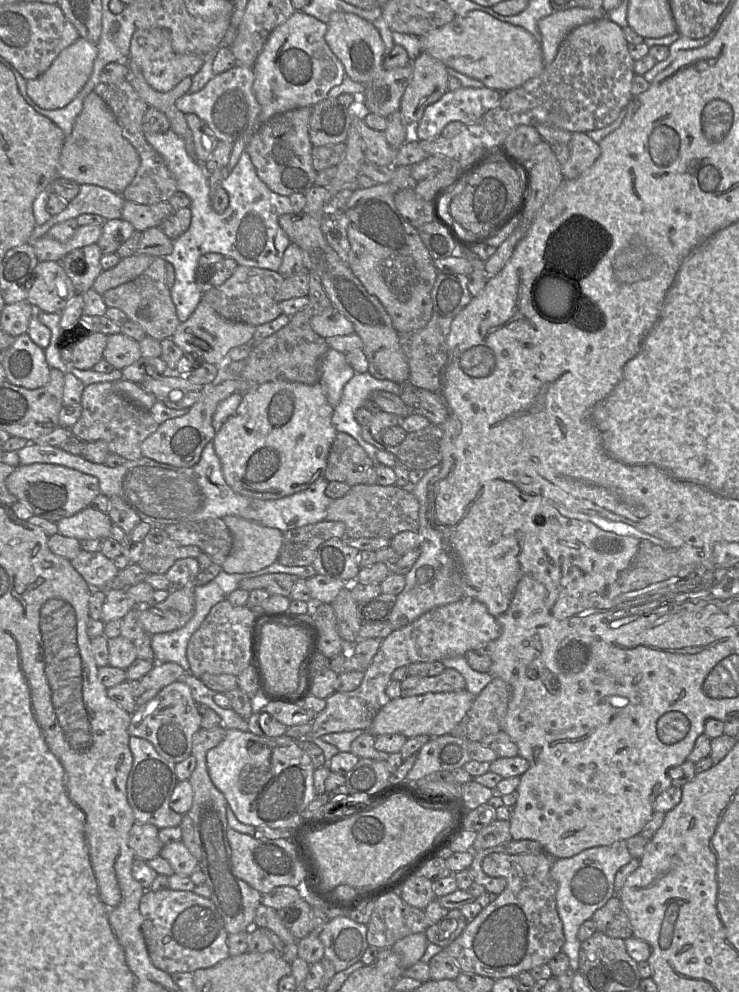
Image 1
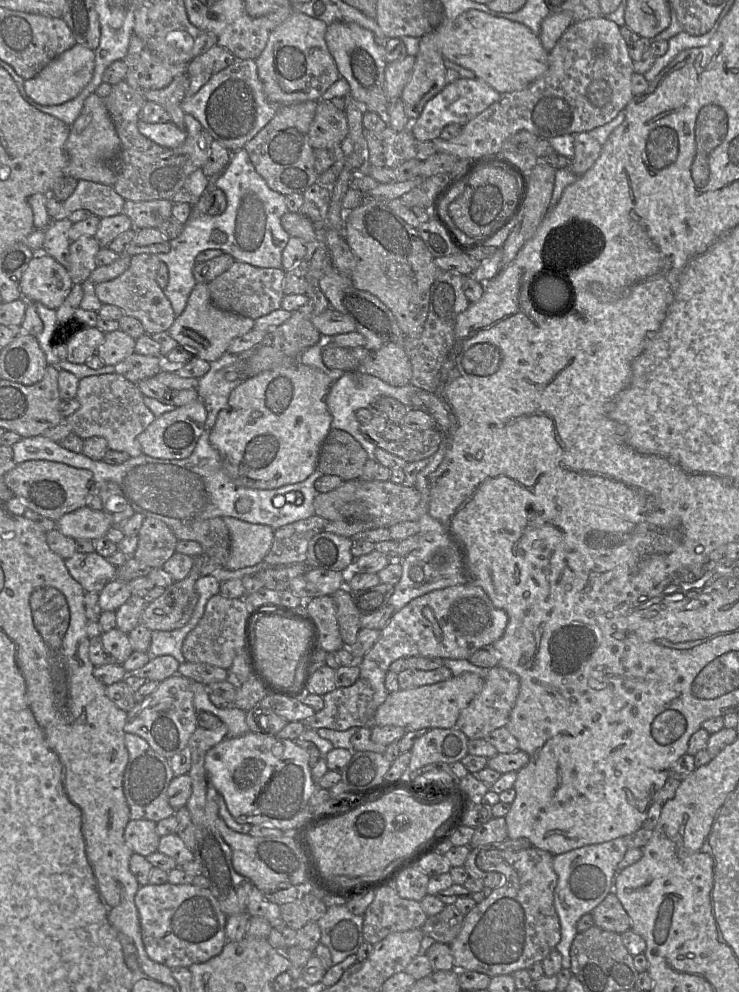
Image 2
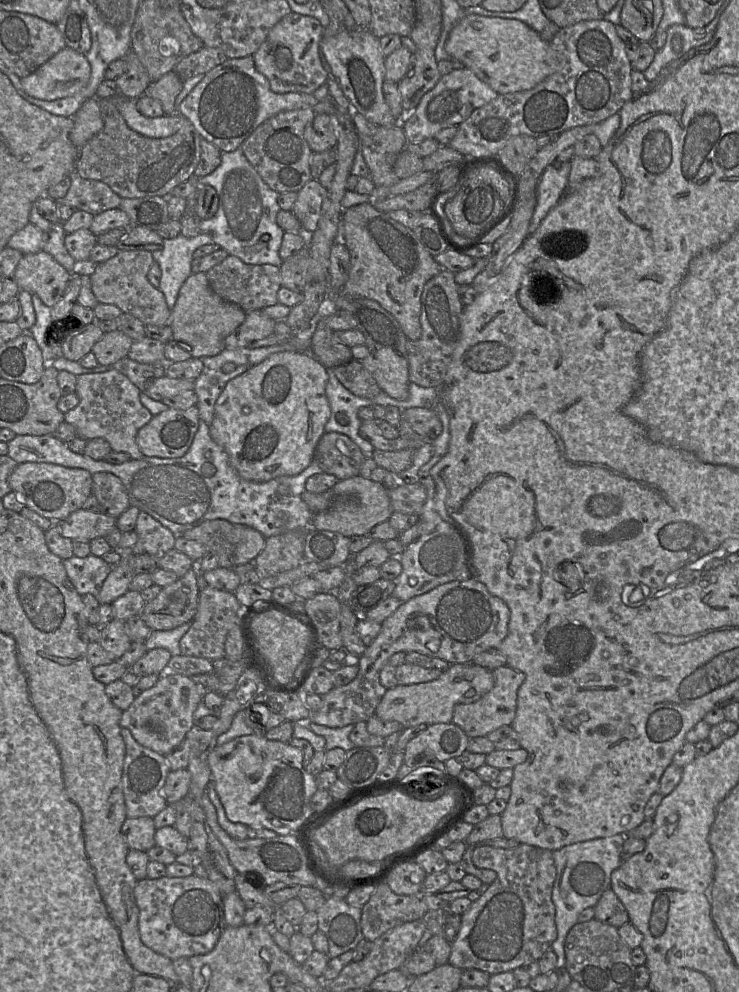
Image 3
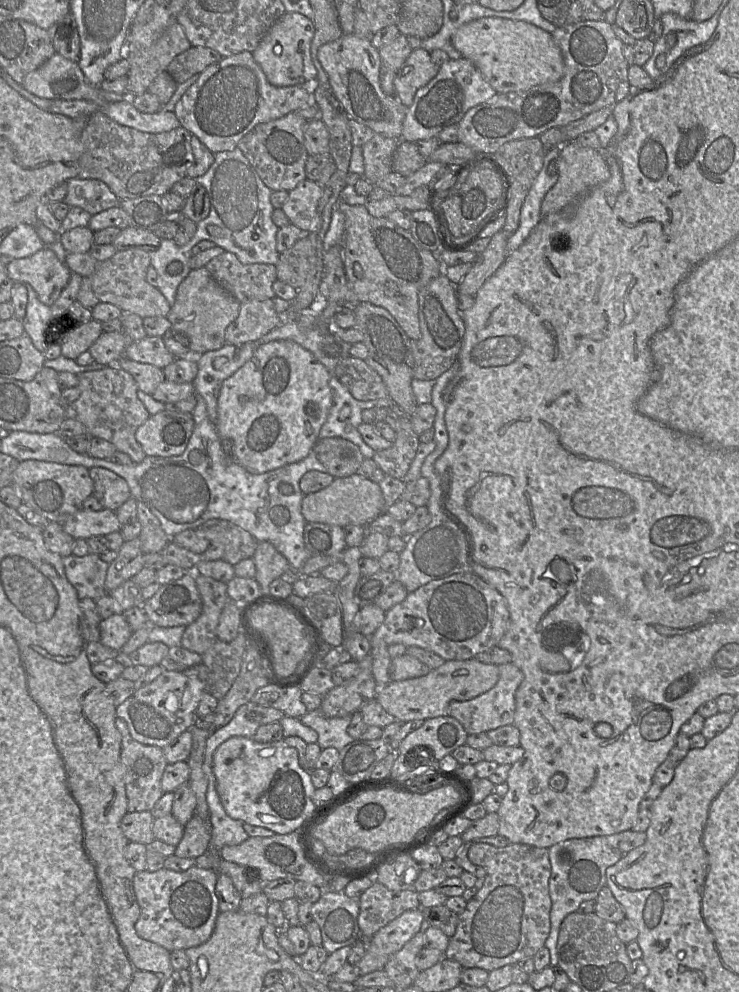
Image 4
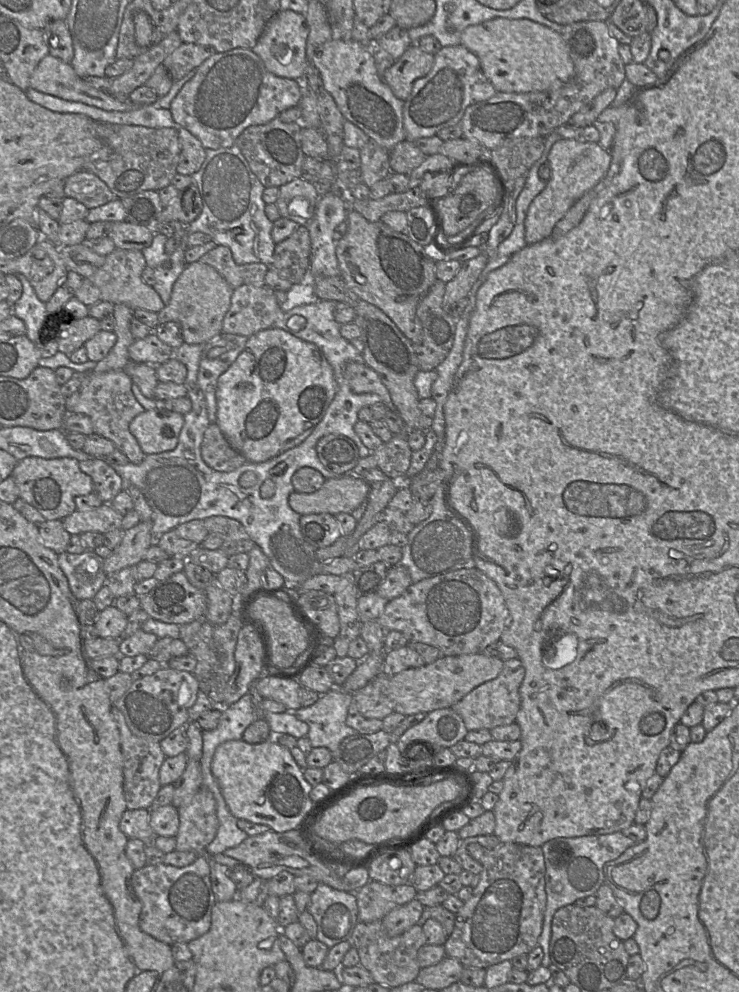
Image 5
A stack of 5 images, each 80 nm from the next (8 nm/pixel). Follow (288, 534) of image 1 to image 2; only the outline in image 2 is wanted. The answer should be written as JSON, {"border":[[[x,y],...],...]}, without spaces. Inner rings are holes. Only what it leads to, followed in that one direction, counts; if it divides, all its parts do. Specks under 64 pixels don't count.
{"border":[[[314,515],[304,520],[288,524],[275,529],[272,546],[264,558],[266,566],[287,566],[305,563],[307,559],[309,541],[318,533],[325,531],[326,524],[330,522],[320,516]]]}

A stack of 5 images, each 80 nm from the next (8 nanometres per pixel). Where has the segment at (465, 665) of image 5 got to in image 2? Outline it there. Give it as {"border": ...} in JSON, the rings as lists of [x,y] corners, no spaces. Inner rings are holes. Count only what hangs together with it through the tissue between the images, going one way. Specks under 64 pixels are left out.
{"border":[[[463,673],[431,685],[413,689],[399,689],[388,693],[386,700],[379,706],[373,725],[400,726],[405,731],[433,728],[453,728],[462,709],[464,709],[482,690],[484,678],[476,673]]]}

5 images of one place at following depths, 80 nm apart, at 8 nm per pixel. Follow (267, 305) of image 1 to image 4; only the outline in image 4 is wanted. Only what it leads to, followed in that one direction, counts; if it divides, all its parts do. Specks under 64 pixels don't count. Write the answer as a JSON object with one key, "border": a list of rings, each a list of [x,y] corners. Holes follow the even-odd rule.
{"border":[[[225,251],[210,260],[206,268],[212,278],[240,303],[276,297],[272,285],[278,278],[276,266],[273,264],[242,264],[235,254]]]}

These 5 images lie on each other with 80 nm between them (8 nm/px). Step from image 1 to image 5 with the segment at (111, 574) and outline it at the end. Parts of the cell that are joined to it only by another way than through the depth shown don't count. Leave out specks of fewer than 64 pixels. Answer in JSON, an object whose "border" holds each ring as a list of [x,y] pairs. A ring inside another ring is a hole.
{"border":[[[86,550],[81,554],[65,551],[58,555],[58,564],[68,580],[72,594],[78,601],[93,600],[106,583],[104,559],[93,550]]]}

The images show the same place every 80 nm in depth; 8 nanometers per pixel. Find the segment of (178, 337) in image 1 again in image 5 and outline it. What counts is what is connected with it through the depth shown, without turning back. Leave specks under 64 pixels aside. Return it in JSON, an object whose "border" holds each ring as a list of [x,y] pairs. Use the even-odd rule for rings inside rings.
{"border":[[[200,260],[189,263],[174,283],[169,303],[157,313],[159,321],[176,322],[185,343],[208,343],[222,333],[223,319],[230,308],[233,290],[212,266]]]}

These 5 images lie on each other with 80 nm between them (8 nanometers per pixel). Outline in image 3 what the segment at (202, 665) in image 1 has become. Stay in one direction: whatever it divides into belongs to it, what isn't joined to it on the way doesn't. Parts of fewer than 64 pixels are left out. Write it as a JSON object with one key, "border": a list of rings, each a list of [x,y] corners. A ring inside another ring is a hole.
{"border":[[[209,585],[201,588],[196,615],[187,633],[180,640],[182,655],[205,658],[210,661],[226,657],[225,642],[230,630],[237,625],[240,632],[241,620],[245,611],[234,593],[218,590]]]}

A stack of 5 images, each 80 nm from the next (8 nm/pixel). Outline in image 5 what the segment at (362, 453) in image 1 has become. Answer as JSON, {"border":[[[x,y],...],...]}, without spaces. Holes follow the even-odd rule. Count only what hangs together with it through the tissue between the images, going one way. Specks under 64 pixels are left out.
{"border":[[[327,434],[320,438],[316,452],[323,466],[337,474],[353,470],[360,459],[355,442],[341,434]]]}

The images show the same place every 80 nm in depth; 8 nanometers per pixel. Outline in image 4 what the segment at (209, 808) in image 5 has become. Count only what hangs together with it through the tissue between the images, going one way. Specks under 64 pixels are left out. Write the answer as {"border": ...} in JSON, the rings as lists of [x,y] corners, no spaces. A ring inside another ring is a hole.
{"border":[[[197,814],[184,826],[181,841],[176,846],[175,855],[181,858],[193,858],[204,854],[210,849],[211,825]]]}

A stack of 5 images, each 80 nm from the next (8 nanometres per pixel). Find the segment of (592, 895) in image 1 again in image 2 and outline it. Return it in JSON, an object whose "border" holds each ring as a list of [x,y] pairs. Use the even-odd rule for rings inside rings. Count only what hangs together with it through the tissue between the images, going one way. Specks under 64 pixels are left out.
{"border":[[[618,837],[602,843],[585,845],[553,857],[553,867],[557,874],[554,905],[561,927],[561,940],[556,950],[562,956],[562,968],[570,969],[570,947],[578,933],[578,920],[584,914],[592,912],[614,890],[618,863],[627,849],[625,838]]]}

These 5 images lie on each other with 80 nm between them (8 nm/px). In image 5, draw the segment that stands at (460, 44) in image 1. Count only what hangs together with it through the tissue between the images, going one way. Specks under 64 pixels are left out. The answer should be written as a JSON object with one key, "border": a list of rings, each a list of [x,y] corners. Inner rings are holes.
{"border":[[[493,18],[468,26],[461,32],[461,45],[475,54],[484,75],[497,92],[546,92],[573,79],[575,68],[560,33],[529,19]]]}

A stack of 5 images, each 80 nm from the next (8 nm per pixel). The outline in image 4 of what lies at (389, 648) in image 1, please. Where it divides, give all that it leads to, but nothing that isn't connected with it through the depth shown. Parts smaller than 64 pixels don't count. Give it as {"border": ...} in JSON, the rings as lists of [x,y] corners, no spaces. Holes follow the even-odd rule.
{"border":[[[473,571],[462,572],[433,580],[408,593],[406,599],[387,612],[384,622],[370,639],[380,639],[386,643],[417,646],[431,651],[445,660],[467,660],[487,649],[497,646],[509,626],[510,613],[502,594]],[[370,653],[359,661],[359,668],[347,683],[334,686],[322,696],[320,710],[329,718],[351,716],[365,701],[376,698],[379,687],[372,673]]]}

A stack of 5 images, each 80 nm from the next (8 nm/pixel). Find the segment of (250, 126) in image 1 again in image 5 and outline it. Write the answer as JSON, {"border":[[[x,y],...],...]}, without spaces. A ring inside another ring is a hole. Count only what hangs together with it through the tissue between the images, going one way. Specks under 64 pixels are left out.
{"border":[[[235,48],[216,52],[206,59],[172,100],[170,111],[176,124],[189,130],[205,149],[229,148],[246,128],[266,124],[283,111],[298,106],[301,95],[301,80],[276,76],[266,69],[262,59],[252,49]]]}

